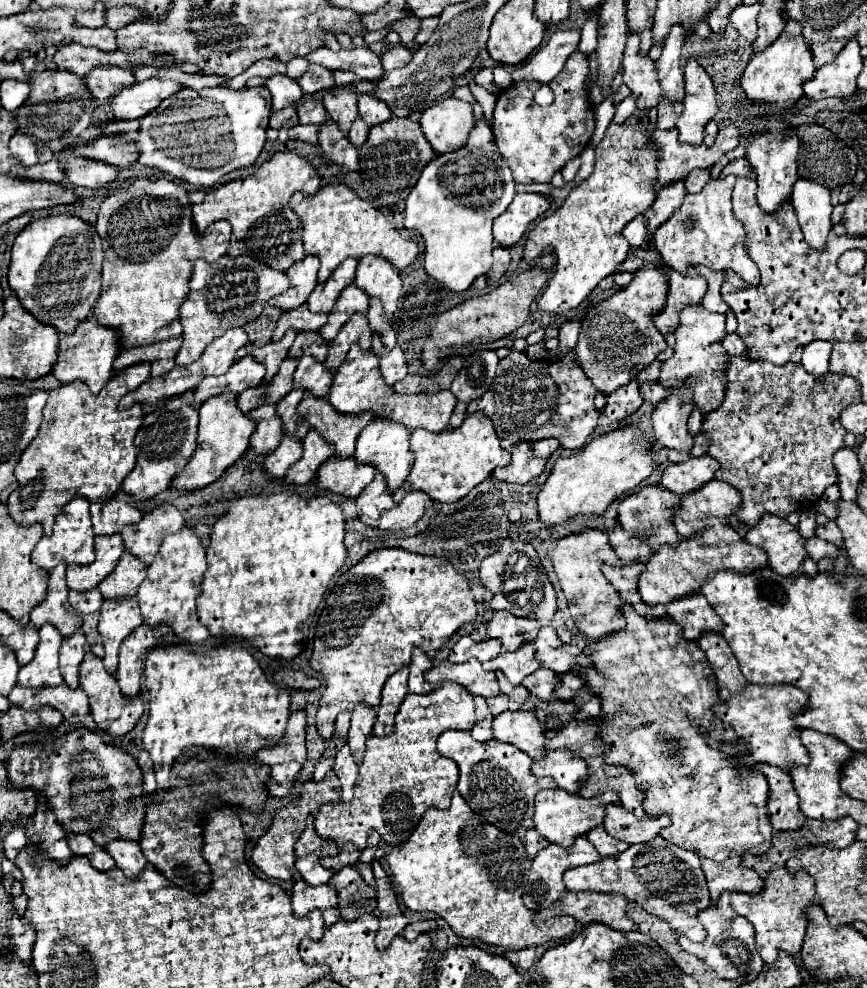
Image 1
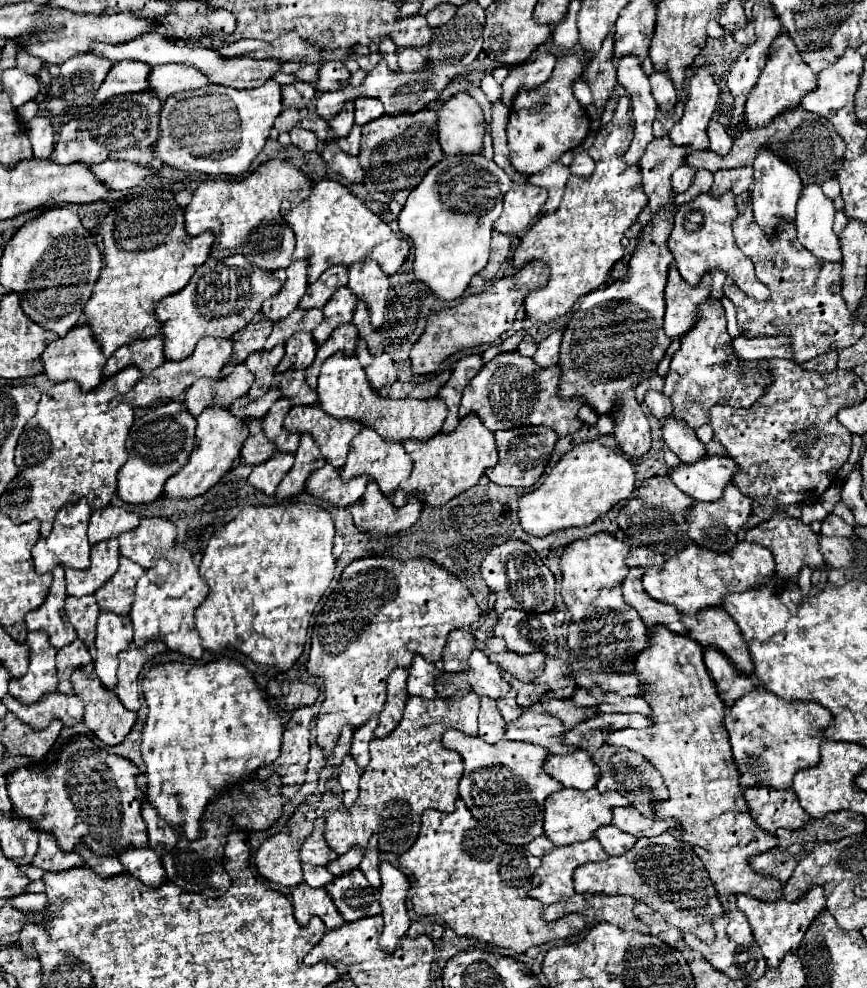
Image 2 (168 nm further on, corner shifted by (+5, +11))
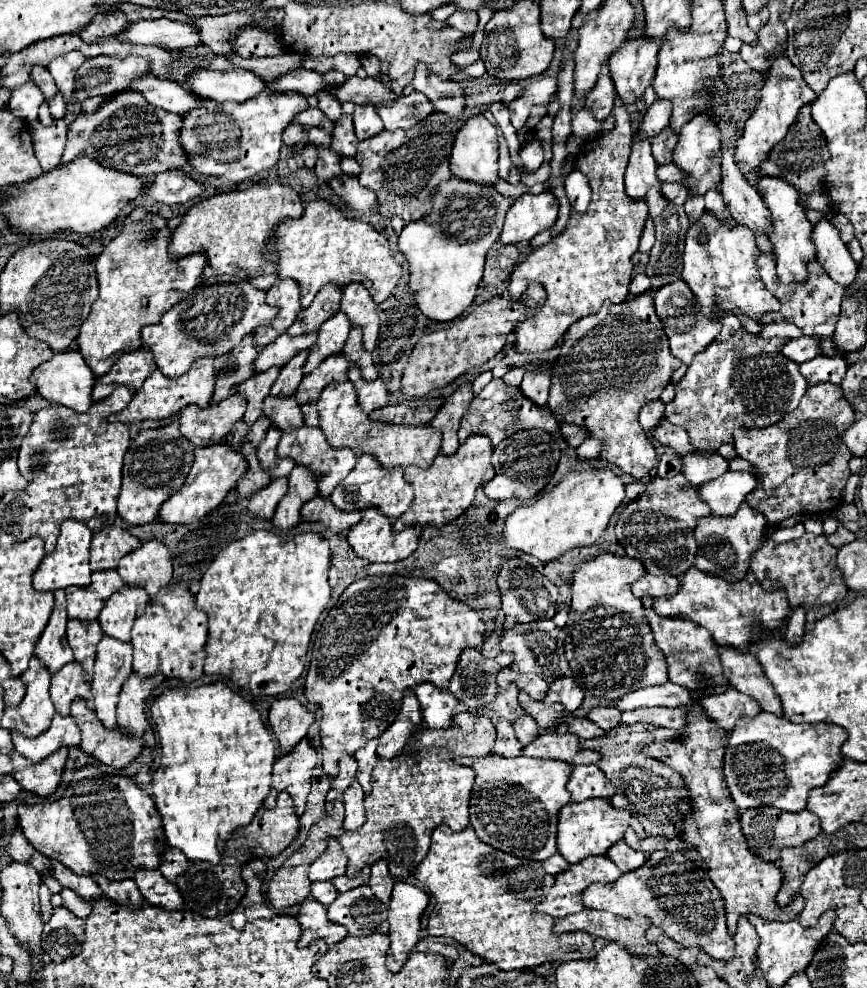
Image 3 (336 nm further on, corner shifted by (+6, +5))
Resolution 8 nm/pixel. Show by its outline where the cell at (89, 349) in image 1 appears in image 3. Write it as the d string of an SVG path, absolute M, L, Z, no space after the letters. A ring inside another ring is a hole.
M80 350L56 352L52 356L52 360L40 364L32 372L32 380L36 382L36 392L52 404L62 404L62 406L68 406L76 412L86 412L92 404L92 388L94 388L96 376L90 372L90 368L84 362Z

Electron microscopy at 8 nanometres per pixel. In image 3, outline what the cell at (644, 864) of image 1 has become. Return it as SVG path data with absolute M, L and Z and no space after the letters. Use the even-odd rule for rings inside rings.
M656 850L642 868L624 872L614 884L592 884L586 888L582 900L586 908L606 910L624 918L648 916L652 924L660 926L678 944L686 948L696 946L716 960L730 960L734 956L734 940L724 918L724 900L706 872L682 852Z

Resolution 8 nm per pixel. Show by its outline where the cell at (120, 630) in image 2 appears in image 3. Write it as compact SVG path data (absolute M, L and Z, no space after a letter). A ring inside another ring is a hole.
M104 636L98 644L92 694L96 716L106 728L116 728L116 702L120 688L132 672L132 644Z

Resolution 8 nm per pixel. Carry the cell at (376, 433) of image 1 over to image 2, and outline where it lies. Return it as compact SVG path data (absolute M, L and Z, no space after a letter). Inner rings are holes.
M365 426L361 430L359 438L355 438L355 442L351 444L351 454L347 458L347 466L343 466L343 470L341 470L341 478L347 482L355 476L365 474L373 482L379 484L379 490L385 496L391 496L399 488L399 484L411 476L411 468L413 468L413 462L411 462L411 456L403 450L403 444L395 446L395 442L383 442L383 438L379 438L379 434L375 434L375 430Z

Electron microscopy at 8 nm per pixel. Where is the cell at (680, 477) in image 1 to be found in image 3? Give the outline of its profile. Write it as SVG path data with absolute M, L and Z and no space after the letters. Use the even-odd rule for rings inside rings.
M724 472L702 486L698 486L700 500L712 510L712 516L732 516L744 502L746 494L756 488L756 478L750 472Z

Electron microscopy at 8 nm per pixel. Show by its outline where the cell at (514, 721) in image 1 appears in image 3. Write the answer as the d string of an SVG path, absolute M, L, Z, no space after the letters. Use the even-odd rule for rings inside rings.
M546 732L538 734L534 742L526 744L522 748L524 756L536 756L536 758L552 758L562 762L574 762L574 754L580 750L578 736L576 734L556 734Z

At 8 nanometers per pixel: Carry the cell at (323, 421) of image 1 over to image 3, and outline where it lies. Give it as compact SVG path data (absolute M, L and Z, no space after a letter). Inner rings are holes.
M302 426L296 432L284 432L276 450L278 450L278 456L290 456L290 458L294 458L296 464L302 464L302 466L310 468L318 478L318 492L322 496L330 496L332 490L356 466L356 456L352 452L352 448L334 448L334 446L330 446L324 432L320 428L312 428L312 426Z

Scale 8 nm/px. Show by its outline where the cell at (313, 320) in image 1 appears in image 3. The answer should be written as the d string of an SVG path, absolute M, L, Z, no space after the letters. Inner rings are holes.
M308 332L306 336L282 334L274 342L270 342L266 350L262 350L258 354L258 358L254 362L254 372L264 372L272 366L284 366L300 350L312 348L314 342L316 342L316 332Z

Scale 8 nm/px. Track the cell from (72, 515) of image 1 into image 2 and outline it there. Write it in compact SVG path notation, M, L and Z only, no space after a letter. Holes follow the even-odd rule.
M83 498L77 502L77 506L63 506L63 510L59 510L49 538L41 538L33 546L33 564L35 564L37 574L51 572L55 566L75 568L75 570L89 568L89 552L91 552L91 544L87 542L89 518L91 518L91 508L89 508L87 500L83 500Z

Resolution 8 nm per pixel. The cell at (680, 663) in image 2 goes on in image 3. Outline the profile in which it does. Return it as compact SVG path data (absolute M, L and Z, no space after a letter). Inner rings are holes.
M690 692L692 696L692 704L684 706L686 708L686 724L682 726L682 734L678 740L666 740L666 742L654 742L644 746L640 752L646 756L652 756L668 766L672 766L684 780L684 788L690 794L690 806L692 810L686 814L686 818L682 820L682 832L680 838L690 846L695 848L702 862L702 868L706 870L706 874L710 876L710 880L714 882L714 886L720 890L724 902L726 902L726 920L728 920L728 930L734 934L736 932L736 924L734 920L738 920L738 916L742 914L758 914L766 920L794 920L798 918L798 914L804 908L804 900L802 898L794 898L786 908L780 908L776 904L776 894L780 890L780 882L782 882L782 870L778 864L768 864L766 860L758 860L758 856L754 856L754 852L750 852L746 838L742 834L742 826L740 826L740 812L734 804L734 800L730 798L728 790L726 790L726 782L724 782L724 750L726 750L726 730L718 728L716 720L710 720L704 712L704 708L700 708L700 692Z

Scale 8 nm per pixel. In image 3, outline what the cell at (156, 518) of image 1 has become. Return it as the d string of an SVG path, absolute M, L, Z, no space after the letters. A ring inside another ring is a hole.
M144 540L136 552L126 554L118 564L118 574L126 584L144 586L150 598L172 580L172 556L160 540Z

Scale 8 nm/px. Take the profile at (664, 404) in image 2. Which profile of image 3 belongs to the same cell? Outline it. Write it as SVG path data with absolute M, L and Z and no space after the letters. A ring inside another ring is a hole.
M662 418L658 422L658 426L652 430L652 436L662 442L662 444L668 444L672 446L678 454L688 454L688 452L694 452L694 446L688 442L688 434L684 428L680 426L674 426L670 424L670 420Z

